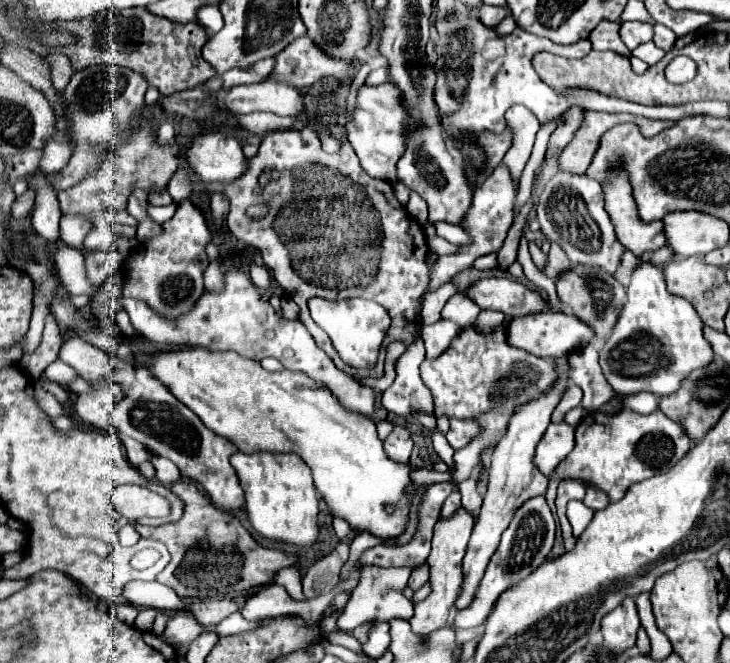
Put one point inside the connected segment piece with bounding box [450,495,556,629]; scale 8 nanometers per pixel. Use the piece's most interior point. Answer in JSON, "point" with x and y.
{"point":[524,546]}

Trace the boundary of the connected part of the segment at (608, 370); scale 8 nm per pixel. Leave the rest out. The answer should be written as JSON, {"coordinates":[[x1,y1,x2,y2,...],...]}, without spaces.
{"coordinates":[[654,265,634,269,628,301,600,351,600,367,612,389,620,397,642,391,666,397,676,393,694,369,710,365,712,359,714,351,704,337,704,321,686,299,668,293,662,269]]}

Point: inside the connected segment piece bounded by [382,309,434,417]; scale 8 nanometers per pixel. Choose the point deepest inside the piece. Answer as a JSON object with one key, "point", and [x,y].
{"point":[408,394]}

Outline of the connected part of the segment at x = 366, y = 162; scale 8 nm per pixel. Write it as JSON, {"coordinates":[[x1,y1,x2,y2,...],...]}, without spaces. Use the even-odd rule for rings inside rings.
{"coordinates":[[386,81,376,87,362,87,358,91,358,103,354,111,354,121,348,123,348,139,354,147,362,169,370,177,386,179,390,183,398,181,396,163,406,151,406,105,402,105,402,91,392,83]]}

